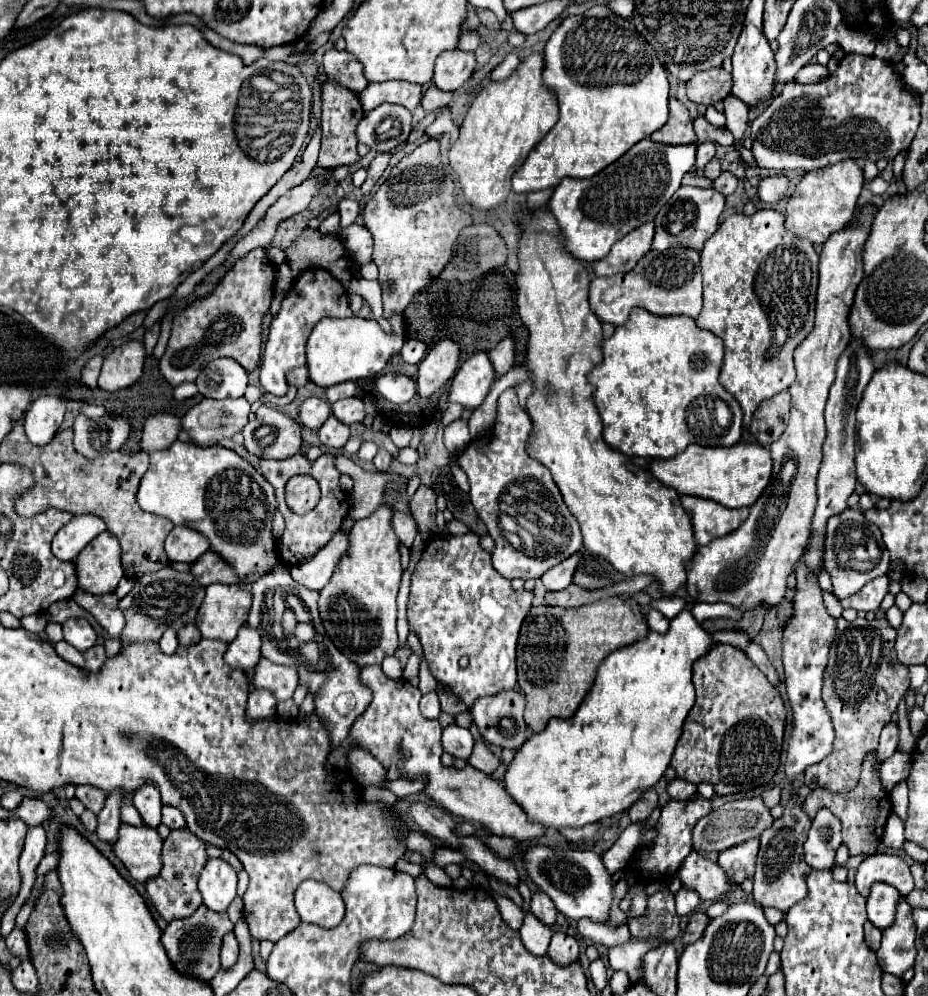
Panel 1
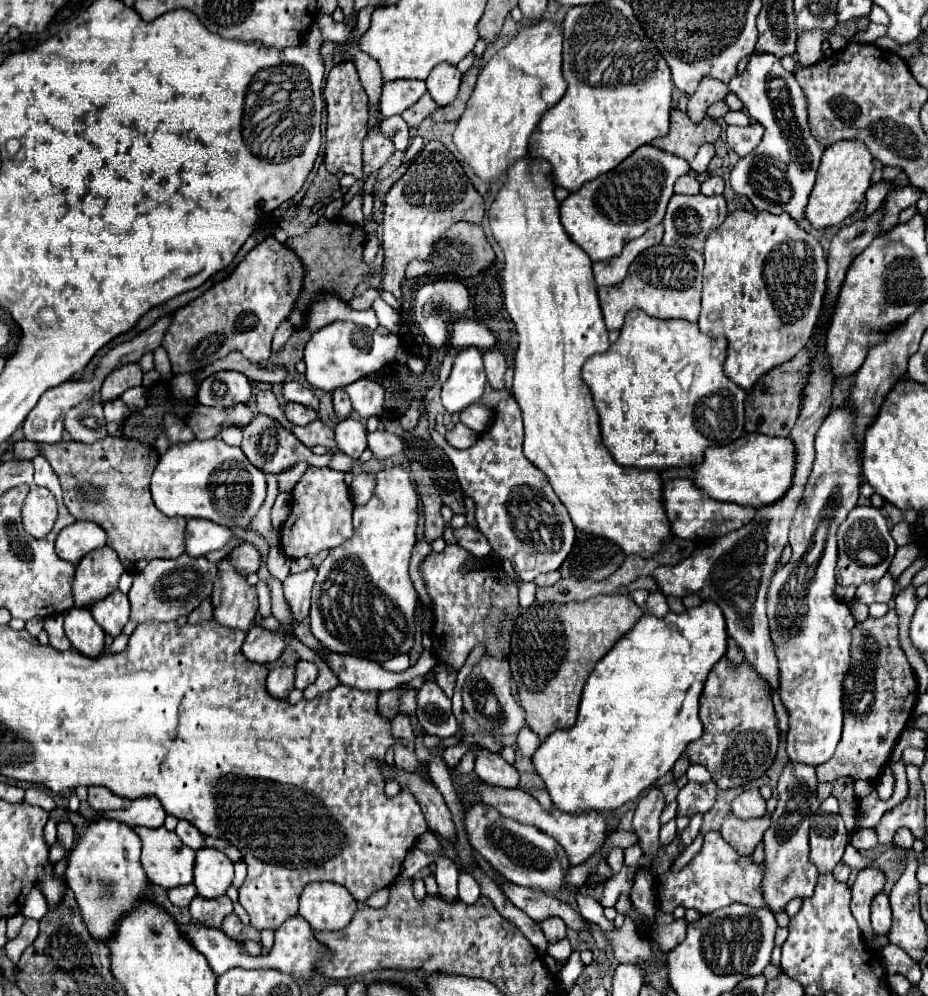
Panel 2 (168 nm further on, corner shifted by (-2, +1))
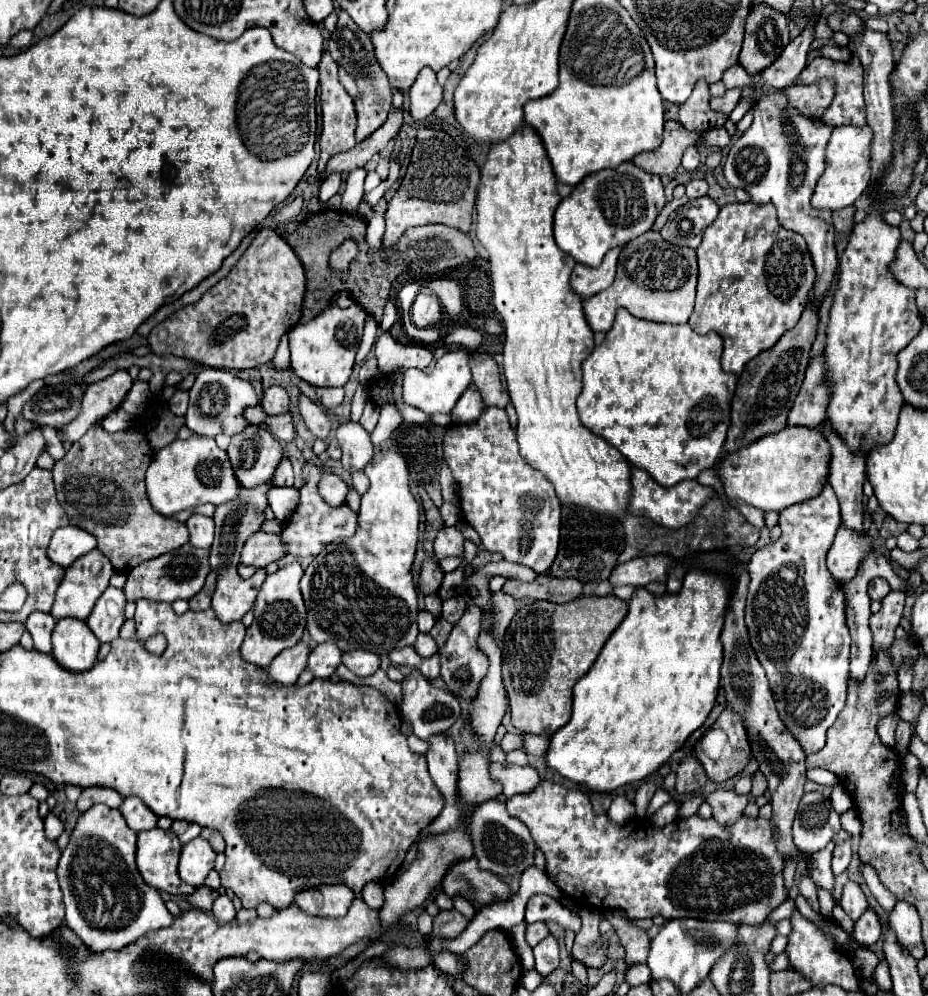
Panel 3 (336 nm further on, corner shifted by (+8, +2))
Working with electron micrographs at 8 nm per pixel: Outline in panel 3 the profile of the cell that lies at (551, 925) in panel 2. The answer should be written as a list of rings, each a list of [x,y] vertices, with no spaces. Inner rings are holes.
[[[552,933],[534,947],[534,957],[540,975],[550,975],[558,967],[558,941]]]

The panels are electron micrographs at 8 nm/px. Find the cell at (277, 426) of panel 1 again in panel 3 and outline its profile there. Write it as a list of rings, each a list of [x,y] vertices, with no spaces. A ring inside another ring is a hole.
[[[248,425],[242,433],[232,437],[228,447],[230,463],[242,487],[258,487],[268,483],[280,459],[280,441],[260,425]]]

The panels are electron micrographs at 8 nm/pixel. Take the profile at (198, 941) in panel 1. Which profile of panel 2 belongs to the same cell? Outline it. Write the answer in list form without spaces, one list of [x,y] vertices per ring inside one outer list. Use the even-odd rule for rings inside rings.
[[[194,896],[190,902],[190,914],[192,922],[208,926],[208,928],[220,928],[226,914],[232,912],[232,902],[228,896],[220,896],[218,900],[206,900],[202,896]]]

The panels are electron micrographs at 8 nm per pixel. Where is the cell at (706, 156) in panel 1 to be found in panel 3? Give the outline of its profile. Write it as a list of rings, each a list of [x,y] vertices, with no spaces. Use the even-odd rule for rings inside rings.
[[[688,147],[688,149],[684,151],[684,157],[682,157],[682,167],[684,167],[686,171],[694,171],[698,165],[700,165],[698,149],[696,149],[696,147]]]

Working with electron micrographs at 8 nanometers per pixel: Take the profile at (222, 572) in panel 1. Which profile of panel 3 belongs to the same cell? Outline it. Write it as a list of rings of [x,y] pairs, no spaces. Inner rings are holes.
[[[258,531],[244,543],[240,563],[252,567],[266,567],[268,563],[280,561],[282,557],[284,557],[284,547],[280,547],[280,537]]]

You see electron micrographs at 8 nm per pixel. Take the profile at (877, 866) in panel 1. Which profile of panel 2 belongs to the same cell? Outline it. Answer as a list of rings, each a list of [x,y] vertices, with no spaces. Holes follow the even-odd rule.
[[[876,868],[860,870],[858,878],[852,884],[852,914],[858,922],[862,934],[876,938],[876,946],[884,948],[888,944],[886,936],[876,936],[870,928],[870,902],[884,888],[884,874]]]

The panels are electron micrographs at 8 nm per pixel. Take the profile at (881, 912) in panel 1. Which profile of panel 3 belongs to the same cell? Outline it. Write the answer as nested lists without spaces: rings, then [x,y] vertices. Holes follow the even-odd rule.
[[[870,907],[862,913],[862,917],[856,921],[854,925],[854,937],[856,941],[860,941],[862,945],[874,945],[880,937],[882,929],[880,929],[880,921],[878,921],[878,915],[876,911]]]

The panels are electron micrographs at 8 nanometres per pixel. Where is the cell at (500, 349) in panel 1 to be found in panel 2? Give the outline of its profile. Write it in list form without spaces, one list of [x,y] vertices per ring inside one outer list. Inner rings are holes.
[[[486,350],[484,352],[484,370],[486,370],[488,384],[494,390],[504,390],[504,372],[506,372],[504,354],[498,350]]]

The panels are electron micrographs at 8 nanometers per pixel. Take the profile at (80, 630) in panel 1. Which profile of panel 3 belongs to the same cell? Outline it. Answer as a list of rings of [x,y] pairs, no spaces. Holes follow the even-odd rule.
[[[66,617],[60,619],[52,631],[52,655],[70,671],[90,669],[98,657],[100,641],[90,631],[86,621]]]

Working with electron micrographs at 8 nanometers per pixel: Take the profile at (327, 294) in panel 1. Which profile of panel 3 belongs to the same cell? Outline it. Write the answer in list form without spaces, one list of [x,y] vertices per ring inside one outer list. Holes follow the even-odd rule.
[[[300,395],[298,397],[298,411],[300,411],[306,427],[318,439],[326,439],[328,437],[328,433],[330,433],[330,421],[326,417],[326,411],[318,403],[310,401],[306,395]]]

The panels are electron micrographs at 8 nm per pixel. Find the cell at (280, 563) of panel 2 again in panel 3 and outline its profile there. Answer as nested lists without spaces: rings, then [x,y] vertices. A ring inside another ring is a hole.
[[[272,481],[260,487],[254,487],[254,489],[244,489],[244,495],[240,495],[240,499],[234,499],[232,503],[224,503],[216,507],[216,515],[214,515],[216,535],[210,547],[210,567],[212,571],[218,573],[218,581],[216,581],[216,591],[212,595],[212,609],[222,623],[242,619],[254,607],[258,591],[268,577],[264,569],[258,569],[258,573],[254,573],[250,579],[242,579],[238,575],[238,557],[240,557],[240,549],[246,543],[246,539],[252,533],[256,533],[264,521],[264,507],[268,505],[266,491],[270,487],[272,487]]]

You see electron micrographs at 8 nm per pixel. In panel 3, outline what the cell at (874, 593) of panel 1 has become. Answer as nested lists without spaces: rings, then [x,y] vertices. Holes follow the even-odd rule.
[[[882,577],[872,579],[872,583],[868,585],[868,595],[870,595],[872,601],[880,601],[880,599],[884,599],[888,593],[890,593],[890,585],[888,585],[888,581],[882,579]]]

